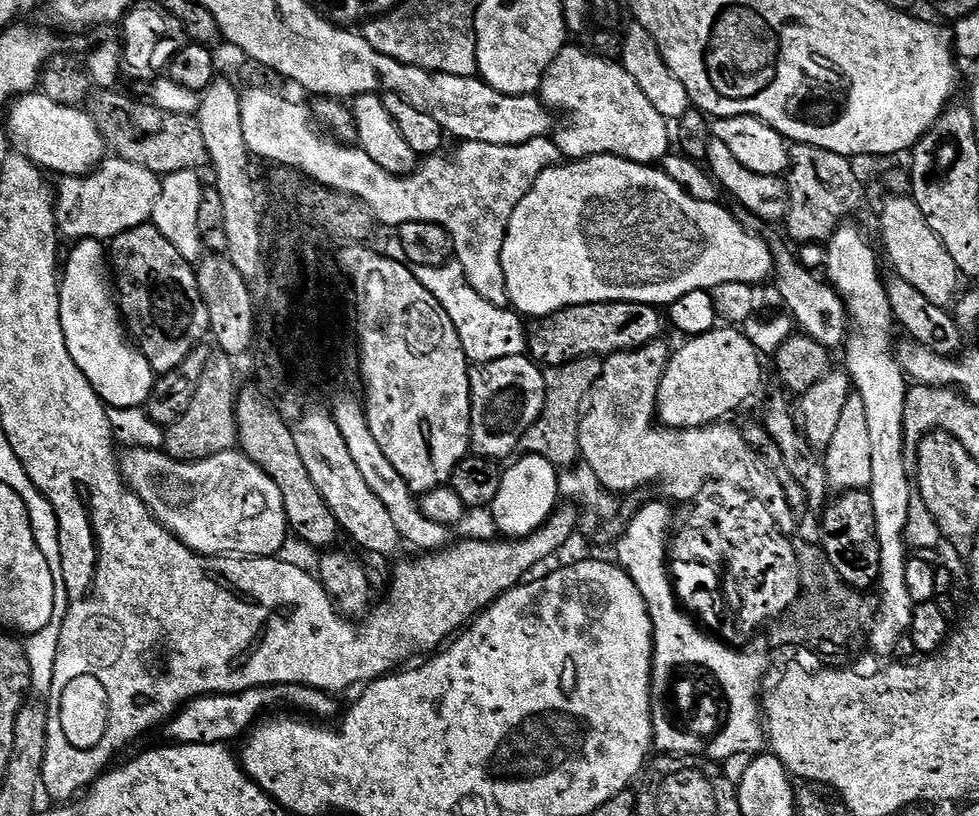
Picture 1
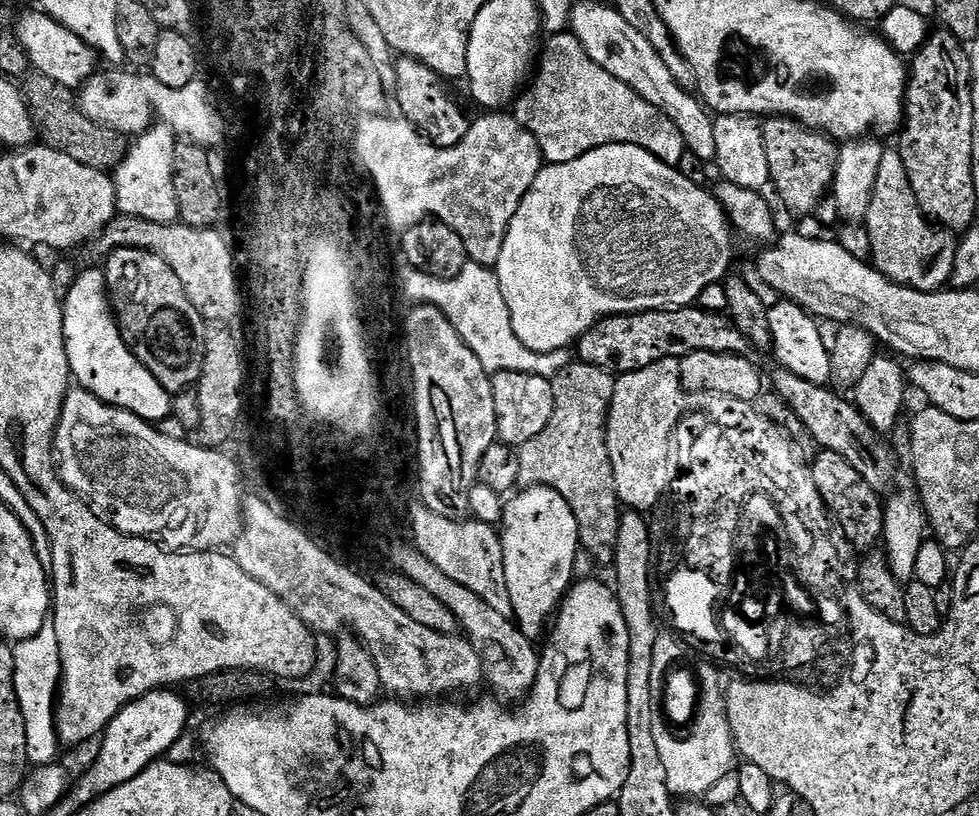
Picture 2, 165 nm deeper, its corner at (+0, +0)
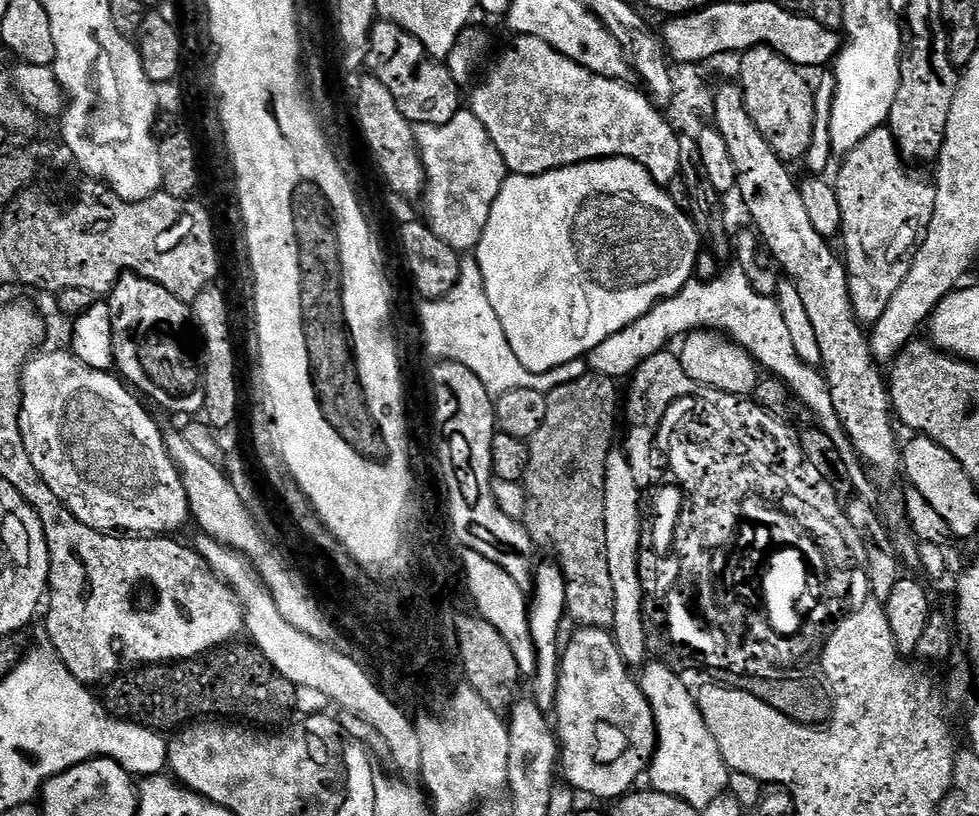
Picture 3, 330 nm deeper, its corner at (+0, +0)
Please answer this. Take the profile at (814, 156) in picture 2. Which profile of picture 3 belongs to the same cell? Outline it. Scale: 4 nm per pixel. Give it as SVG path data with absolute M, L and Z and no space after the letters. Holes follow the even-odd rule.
M767 46L750 48L739 57L738 85L744 92L745 108L778 159L803 161L814 138L815 94L803 71Z

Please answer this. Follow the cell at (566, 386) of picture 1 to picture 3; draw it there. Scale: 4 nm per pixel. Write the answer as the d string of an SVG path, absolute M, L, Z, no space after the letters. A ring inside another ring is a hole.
M595 374L583 376L574 382L566 382L566 386L553 388L551 392L547 393L546 418L543 420L542 426L538 426L538 430L532 436L532 439L527 441L530 462L522 483L528 495L528 501L526 502L526 514L522 523L537 549L549 548L556 555L553 556L554 562L562 570L566 582L566 602L568 603L566 612L571 619L573 616L577 620L577 625L580 628L608 630L611 629L614 622L614 581L610 578L610 562L606 562L606 458L614 450L612 439L616 436L616 416L618 420L618 413L622 408L622 396L621 393L620 396L616 393L616 388L618 388L617 381L610 379L609 376Z

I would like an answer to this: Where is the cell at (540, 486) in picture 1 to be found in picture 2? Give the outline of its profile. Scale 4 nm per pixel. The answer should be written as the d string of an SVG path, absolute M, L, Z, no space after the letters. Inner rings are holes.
M525 488L517 491L512 498L504 505L500 532L512 616L522 634L529 638L543 637L546 625L553 619L574 583L575 558L582 548L578 522L566 498L553 488Z

